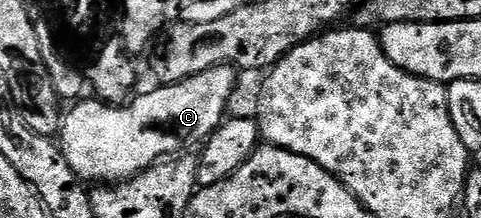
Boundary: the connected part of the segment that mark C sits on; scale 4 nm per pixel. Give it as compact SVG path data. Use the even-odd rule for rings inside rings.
M212 66L181 82L157 85L157 90L152 90L149 94L137 93L127 104L109 104L99 100L77 101L73 105L77 106L69 114L67 111L63 115L58 145L70 168L74 168L76 175L85 183L115 184L133 178L161 160L171 159L181 152L191 151L188 150L191 146L199 147L207 142L208 137L225 121L224 109L236 90L236 77L237 71L231 66Z

